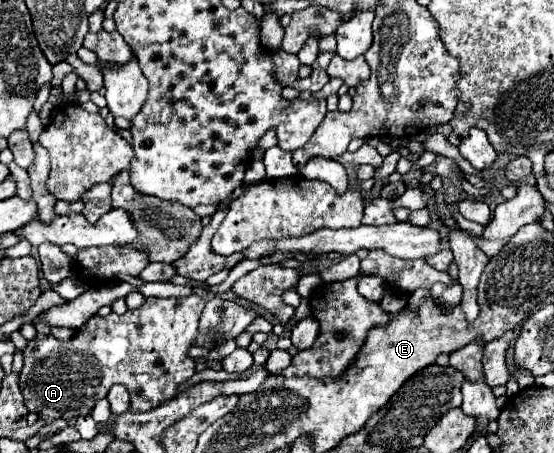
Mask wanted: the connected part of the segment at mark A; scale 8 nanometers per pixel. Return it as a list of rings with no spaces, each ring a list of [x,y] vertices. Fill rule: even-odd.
[[[190,294],[190,296],[184,296],[184,298],[146,298],[146,302],[144,302],[140,308],[128,310],[124,316],[118,316],[118,314],[114,314],[114,312],[110,312],[108,316],[98,316],[98,314],[92,316],[92,320],[88,320],[88,324],[84,324],[84,328],[80,328],[80,330],[72,336],[72,340],[68,340],[68,342],[56,340],[56,338],[52,338],[52,336],[42,336],[42,334],[38,334],[34,340],[28,342],[28,346],[26,346],[26,350],[24,350],[24,368],[22,368],[22,372],[20,372],[20,388],[22,388],[22,392],[24,392],[26,406],[30,408],[30,412],[38,412],[38,416],[44,418],[46,422],[52,422],[54,418],[66,418],[66,420],[70,420],[70,418],[76,418],[76,416],[86,416],[86,414],[90,414],[94,402],[100,400],[100,398],[104,398],[104,396],[108,394],[108,390],[110,390],[114,384],[126,386],[126,390],[130,392],[130,410],[136,410],[136,412],[146,412],[146,410],[152,410],[152,408],[164,404],[166,400],[172,400],[172,398],[178,394],[180,384],[188,382],[188,380],[194,376],[194,372],[196,372],[196,370],[194,370],[196,362],[188,356],[188,350],[194,346],[194,340],[196,340],[196,336],[198,336],[198,320],[200,320],[200,314],[202,314],[202,310],[204,310],[204,304],[206,304],[206,300],[204,300],[200,294]]]

